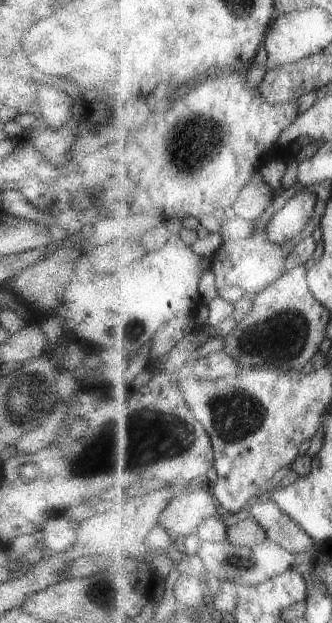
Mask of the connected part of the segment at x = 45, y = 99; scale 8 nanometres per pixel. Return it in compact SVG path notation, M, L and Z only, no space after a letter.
M42 85L39 88L40 116L42 116L42 126L50 128L60 128L70 120L72 114L71 100L62 90L53 86Z

